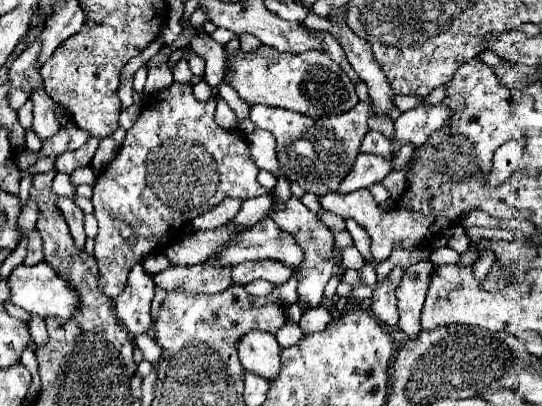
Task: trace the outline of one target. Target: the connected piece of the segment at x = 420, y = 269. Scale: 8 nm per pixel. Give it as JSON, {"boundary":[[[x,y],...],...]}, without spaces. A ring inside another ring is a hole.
{"boundary":[[[418,261],[416,265],[410,265],[396,291],[398,309],[400,309],[398,329],[404,333],[404,339],[412,341],[422,331],[420,315],[422,315],[422,305],[430,285],[432,269],[434,265],[430,261]]]}

